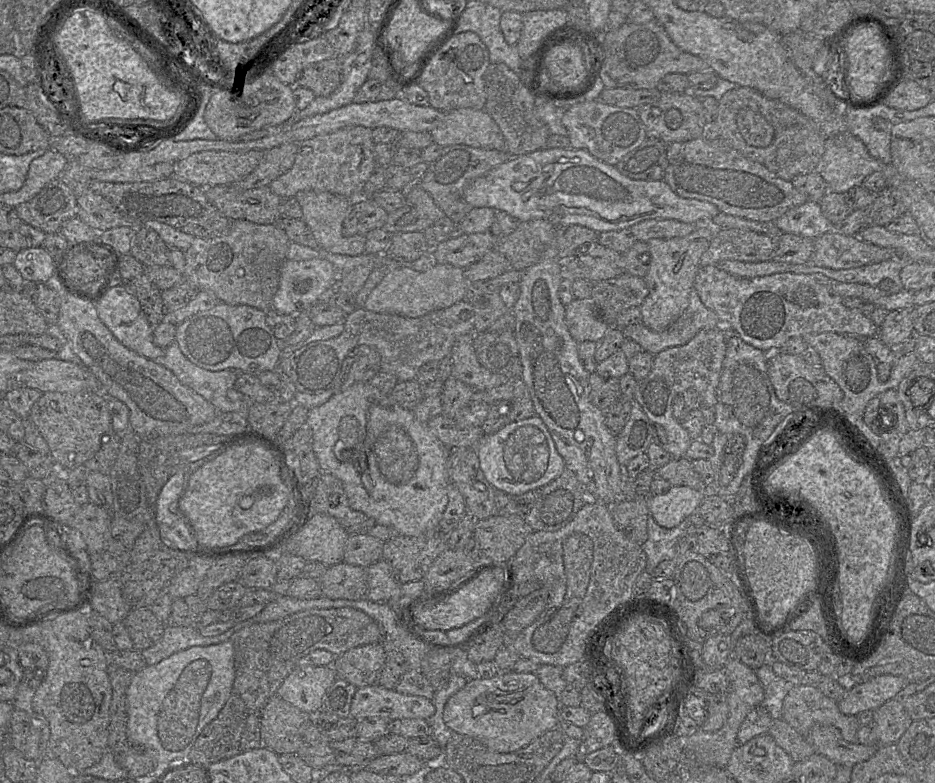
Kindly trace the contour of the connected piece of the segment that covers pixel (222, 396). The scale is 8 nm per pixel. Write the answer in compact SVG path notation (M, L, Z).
M176 341L164 349L164 354L151 359L169 369L185 386L201 395L219 412L247 414L251 401L246 397L236 401L227 398L227 391L234 388L239 373L232 370L209 371L192 363L180 350Z

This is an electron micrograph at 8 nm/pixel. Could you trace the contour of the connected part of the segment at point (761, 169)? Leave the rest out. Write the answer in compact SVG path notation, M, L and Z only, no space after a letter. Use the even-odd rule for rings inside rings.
M700 137L670 143L664 181L682 198L714 204L721 213L758 222L773 222L791 208L809 201L791 181L784 180L764 165L753 161L721 141Z

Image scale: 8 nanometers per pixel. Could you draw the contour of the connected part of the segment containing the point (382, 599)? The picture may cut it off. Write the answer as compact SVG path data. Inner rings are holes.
M383 559L366 568L368 591L366 598L379 603L388 603L400 583L392 566Z

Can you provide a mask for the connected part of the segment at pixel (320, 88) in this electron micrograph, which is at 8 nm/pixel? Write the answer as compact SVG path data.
M333 57L307 66L296 85L310 89L315 96L331 95L342 82L340 58Z

